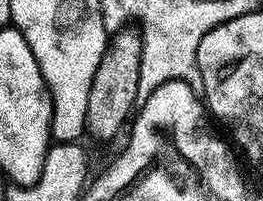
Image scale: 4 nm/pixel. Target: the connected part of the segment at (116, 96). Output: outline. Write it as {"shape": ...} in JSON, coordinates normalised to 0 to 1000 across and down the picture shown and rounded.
{"shape":[[[502,144],[445,154],[414,189],[411,234],[373,323],[373,363],[357,363],[357,403],[342,423],[342,502],[327,502],[327,652],[338,677],[426,692],[471,627],[471,647],[490,627],[525,532],[517,488],[540,318],[540,224],[536,179]]]}

